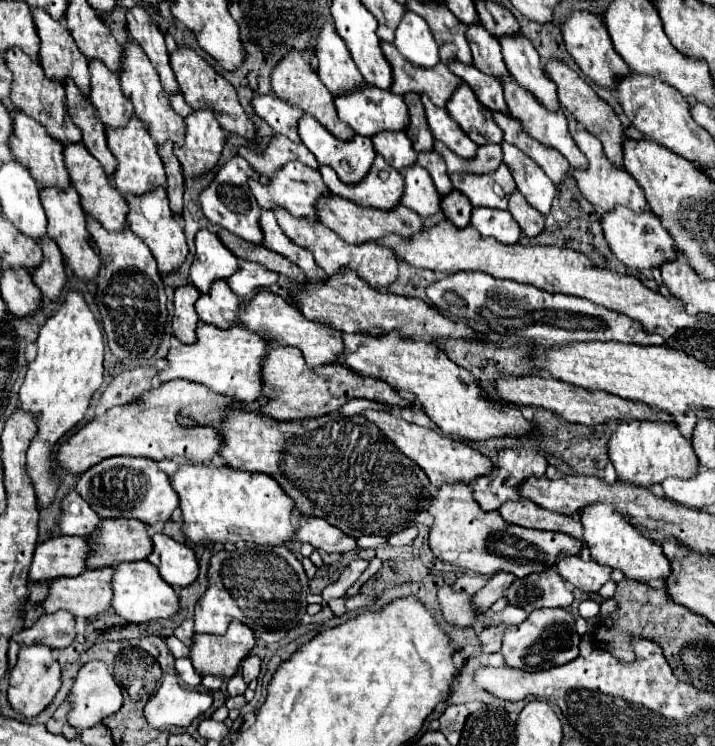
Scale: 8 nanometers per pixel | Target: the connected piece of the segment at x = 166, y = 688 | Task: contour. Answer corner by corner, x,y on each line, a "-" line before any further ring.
174,674
164,676
158,692
148,700
144,708
144,716
150,726
166,728
166,726
190,726
194,718
202,716
213,698
210,694
186,690
178,684

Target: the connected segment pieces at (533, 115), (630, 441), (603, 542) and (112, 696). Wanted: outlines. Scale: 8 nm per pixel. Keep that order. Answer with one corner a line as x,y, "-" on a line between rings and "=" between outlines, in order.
504,80
502,86
504,86
504,98
506,98
506,104
508,104
512,116
514,116
516,120
522,122
524,132
526,132
528,136
532,136
536,142
540,142
540,144
544,144
544,146
548,146
548,148
558,150
558,152
570,162
572,168
576,168
576,170
586,170
588,162
586,162
584,154
578,150
576,142
572,142
572,136
570,136
568,126
566,126
566,116
564,116
564,112
562,112
562,110
558,110
558,112
544,110
544,106
540,106
540,104
538,104
538,102
536,102
536,100
522,88
522,86
518,86
518,82
=
636,420
636,422
622,422
618,424
612,440
608,442
610,462
616,468
620,482
630,482
634,486
652,486
660,484
662,480
674,478
694,478
698,474
698,458
692,450
690,440
682,438
676,424
672,422
650,422
650,420
=
592,504
582,510
580,520
584,526
584,542
590,548
592,560
596,560
598,564
618,568
626,578
636,580
636,582
648,582
654,578
668,578
670,576
670,562
668,562
666,554
662,552
662,546
648,542
612,506
=
94,660
94,662
86,662
78,670
74,686
72,686
70,694
68,694
68,700
70,700
70,712
66,716
66,722
72,728
86,730
86,728
96,726
104,718
108,718
108,716
112,716
112,714
116,714
120,710
120,706
122,706
122,688
112,678
108,668
100,660

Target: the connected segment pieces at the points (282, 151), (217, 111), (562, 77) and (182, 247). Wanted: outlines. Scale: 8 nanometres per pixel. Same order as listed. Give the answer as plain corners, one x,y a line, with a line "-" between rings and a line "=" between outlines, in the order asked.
274,136
270,146
264,148
262,152
254,152
248,148
240,148
238,152
240,152
240,156
244,156
248,160
248,164
258,174
262,174
266,178
272,178
274,172
278,172
284,164
288,164
292,160
298,160
298,162
310,166
312,170
318,170
316,158
312,158
312,152
306,150
304,144
294,144
294,142
288,142
288,138
280,138
280,136
=
180,48
178,52
170,54
170,66
172,66
174,76
178,80
180,92
184,94
184,100
192,110
202,110
202,108
212,110
222,130
236,134
236,136
242,136
248,142
254,142
256,128
254,128
252,120
244,114
244,110
236,98
236,90
232,88
232,84
228,80
218,76
214,72
214,68
204,58
200,58
192,48
=
560,60
548,62
546,64
546,74
558,86
558,100
560,100
560,104
576,118
576,122
584,130
588,130
590,134
594,134
602,142
604,154
608,156
608,160
616,168
624,168
624,140
626,140
626,136
624,136
624,128
622,128
618,116
614,114
614,110
602,98
598,98
598,94
590,88
590,84
582,76
578,76
572,68
568,68
564,62
560,62
=
160,186
160,188
152,190
152,192
146,192
144,196
126,194
126,202
130,206
130,212
128,212
128,228
150,248
150,252
154,254
154,258
158,262
158,272
160,274
170,274
176,268
180,268
182,262
188,256
188,246
186,246
184,232
182,232
180,224
176,222
172,210
168,206
166,190

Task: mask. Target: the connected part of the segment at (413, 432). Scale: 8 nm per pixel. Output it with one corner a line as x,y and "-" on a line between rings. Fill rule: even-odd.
368,410
368,412
364,412
364,416
370,422
376,422
376,426
380,426
380,430
384,430
386,438
392,438
396,448
402,450
402,454
406,454
408,458
412,458
428,474
434,488
440,488
442,484
454,484
454,482
470,484
474,478
490,474
492,468
494,468
492,460
488,456
484,456
478,450
470,448
462,440
454,440
450,436
438,434
436,430
422,428
422,426
416,426
412,422
406,422
400,414

